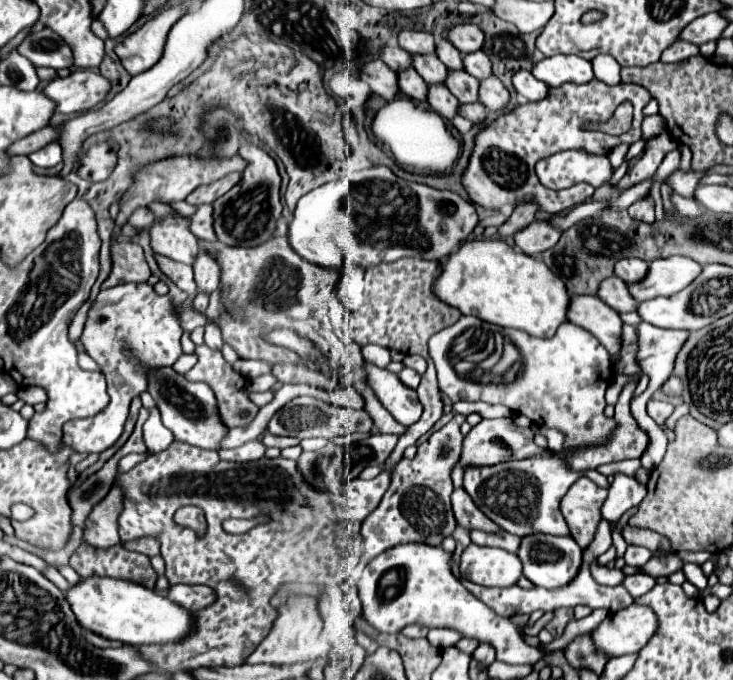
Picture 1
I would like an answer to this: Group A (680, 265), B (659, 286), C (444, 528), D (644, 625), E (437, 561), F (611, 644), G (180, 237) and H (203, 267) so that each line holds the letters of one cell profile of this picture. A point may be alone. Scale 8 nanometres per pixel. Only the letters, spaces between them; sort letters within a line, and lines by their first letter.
A B
C
D F
E
G
H

